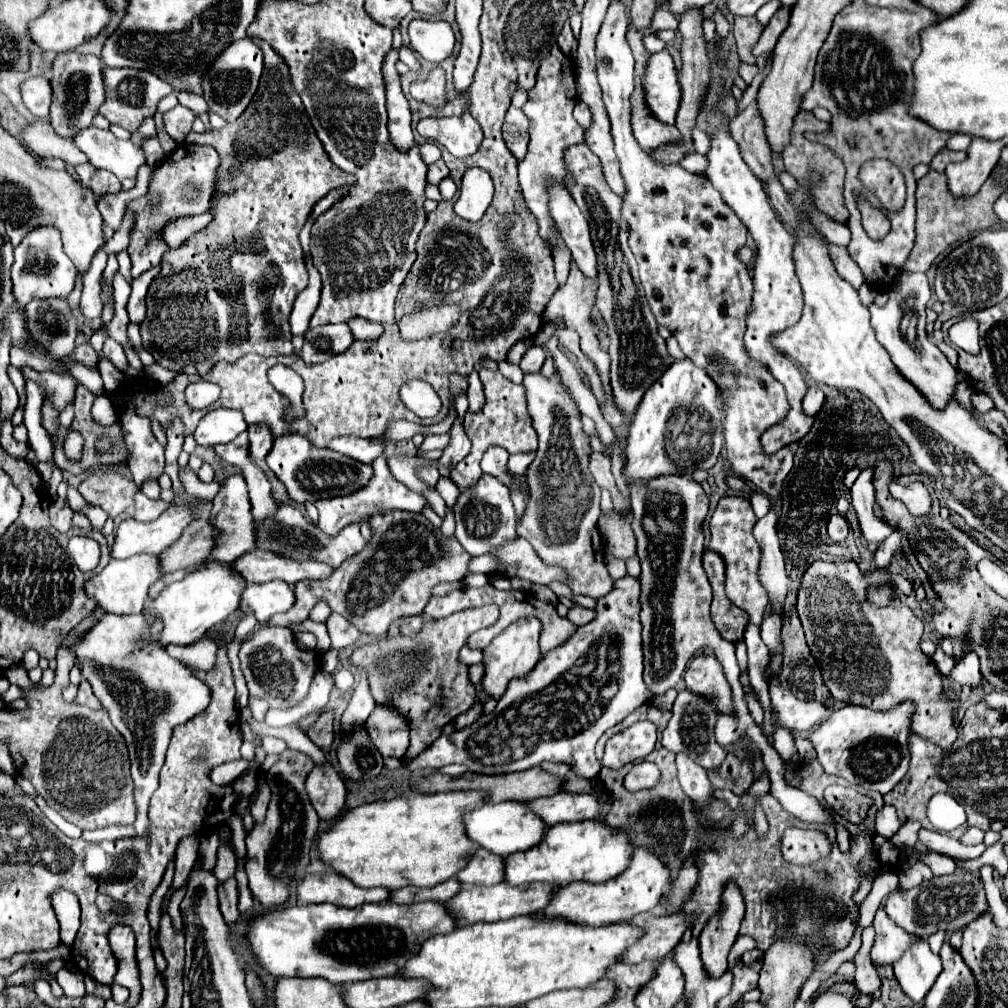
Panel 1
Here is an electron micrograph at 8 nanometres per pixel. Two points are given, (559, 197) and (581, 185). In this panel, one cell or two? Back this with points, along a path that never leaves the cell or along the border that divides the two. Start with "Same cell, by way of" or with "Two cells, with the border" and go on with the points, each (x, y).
Two cells, with the border (567, 187), (572, 198), (574, 198), (574, 202), (578, 205), (578, 208), (580, 208), (589, 224), (591, 239), (597, 254), (598, 267)

